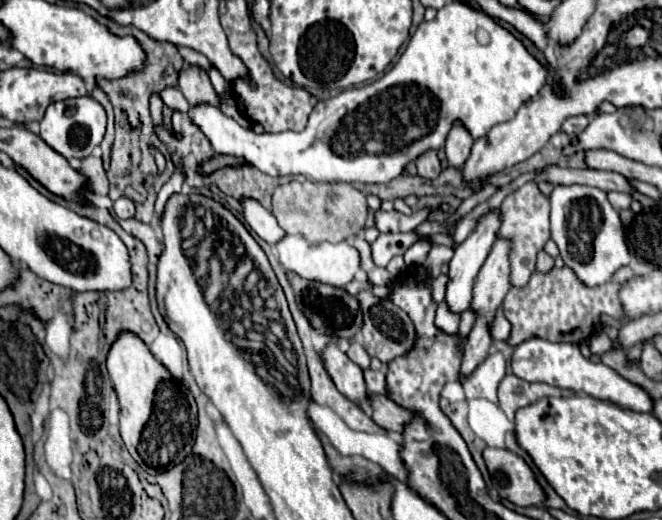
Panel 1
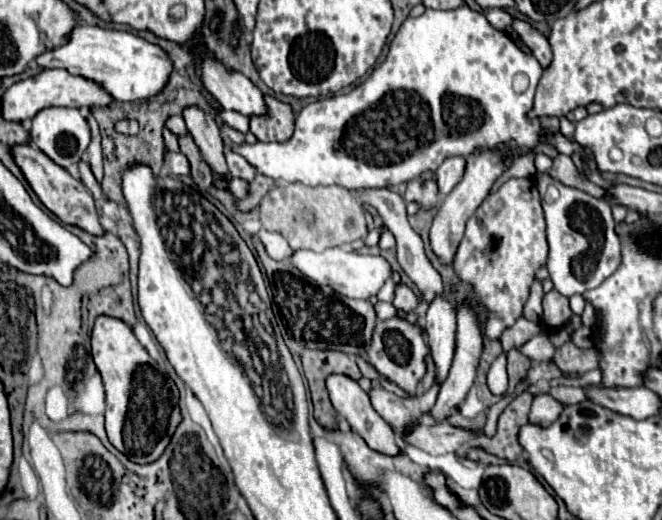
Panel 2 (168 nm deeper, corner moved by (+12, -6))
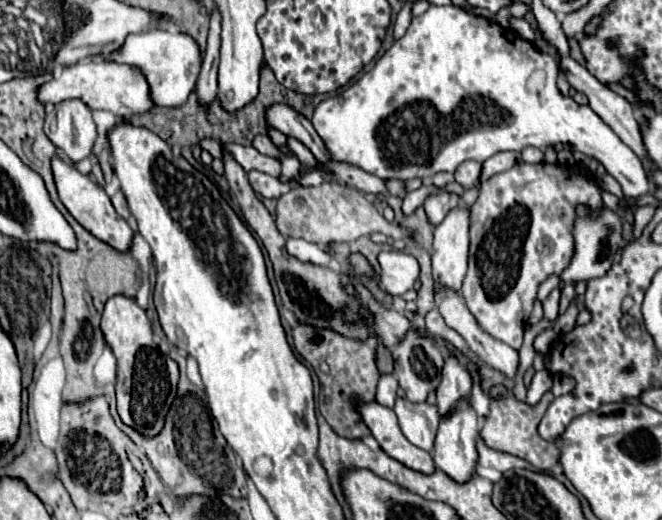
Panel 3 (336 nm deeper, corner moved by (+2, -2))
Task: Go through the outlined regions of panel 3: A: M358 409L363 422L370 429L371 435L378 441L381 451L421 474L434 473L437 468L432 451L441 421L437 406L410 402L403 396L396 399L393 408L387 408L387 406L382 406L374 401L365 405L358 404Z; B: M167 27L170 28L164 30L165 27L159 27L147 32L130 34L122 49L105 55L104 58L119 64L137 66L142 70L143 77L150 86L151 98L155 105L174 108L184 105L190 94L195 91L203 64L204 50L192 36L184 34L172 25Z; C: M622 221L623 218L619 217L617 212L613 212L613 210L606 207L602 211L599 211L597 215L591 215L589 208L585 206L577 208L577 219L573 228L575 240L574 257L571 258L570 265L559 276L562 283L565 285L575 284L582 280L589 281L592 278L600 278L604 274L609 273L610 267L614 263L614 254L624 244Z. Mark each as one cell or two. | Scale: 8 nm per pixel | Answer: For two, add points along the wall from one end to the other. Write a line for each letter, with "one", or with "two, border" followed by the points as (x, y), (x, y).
A: two, border (393, 408), (403, 435), (415, 445), (431, 453)
B: one
C: one

